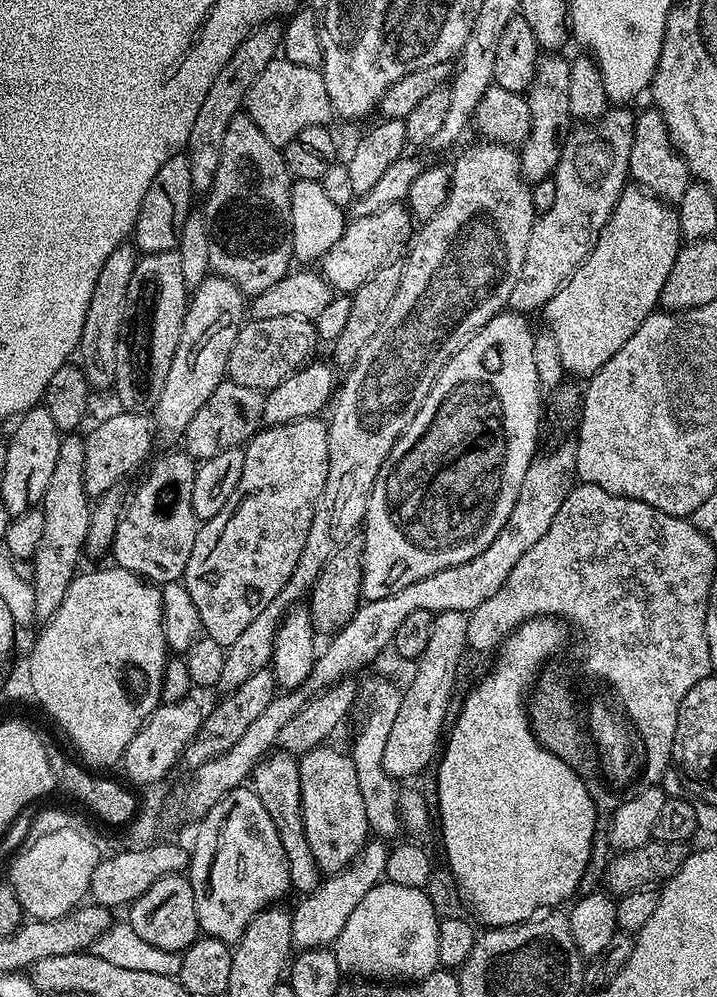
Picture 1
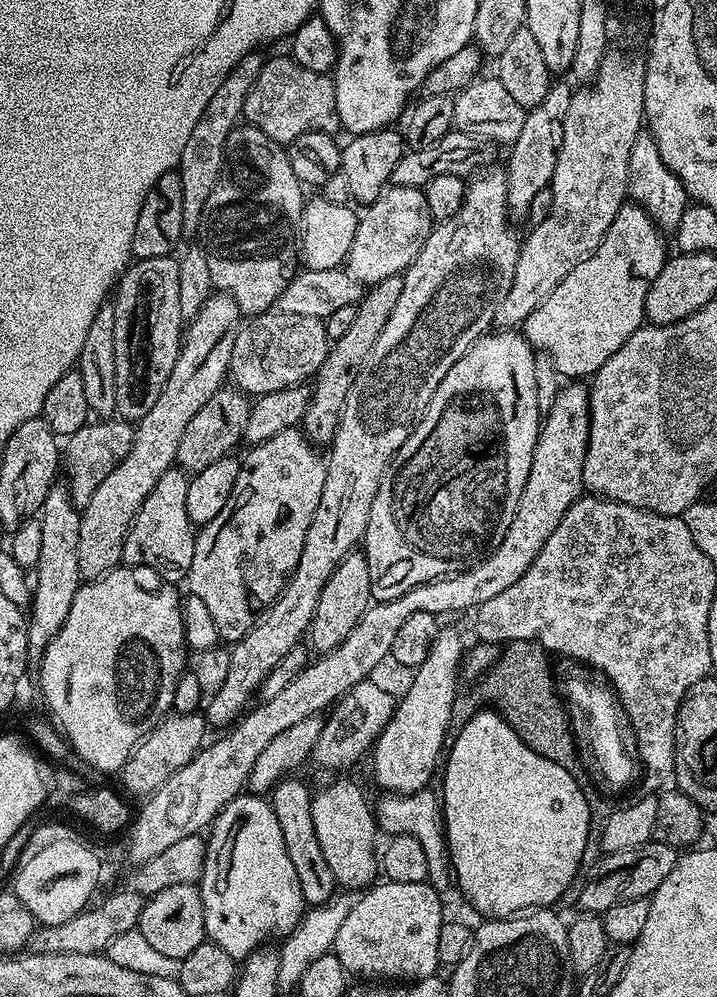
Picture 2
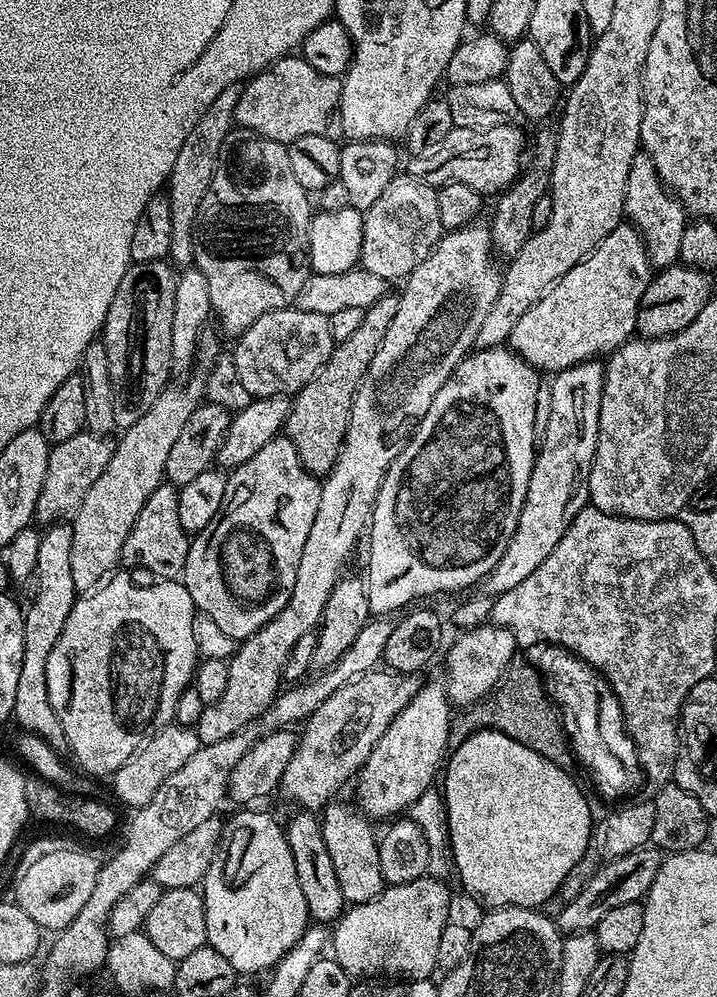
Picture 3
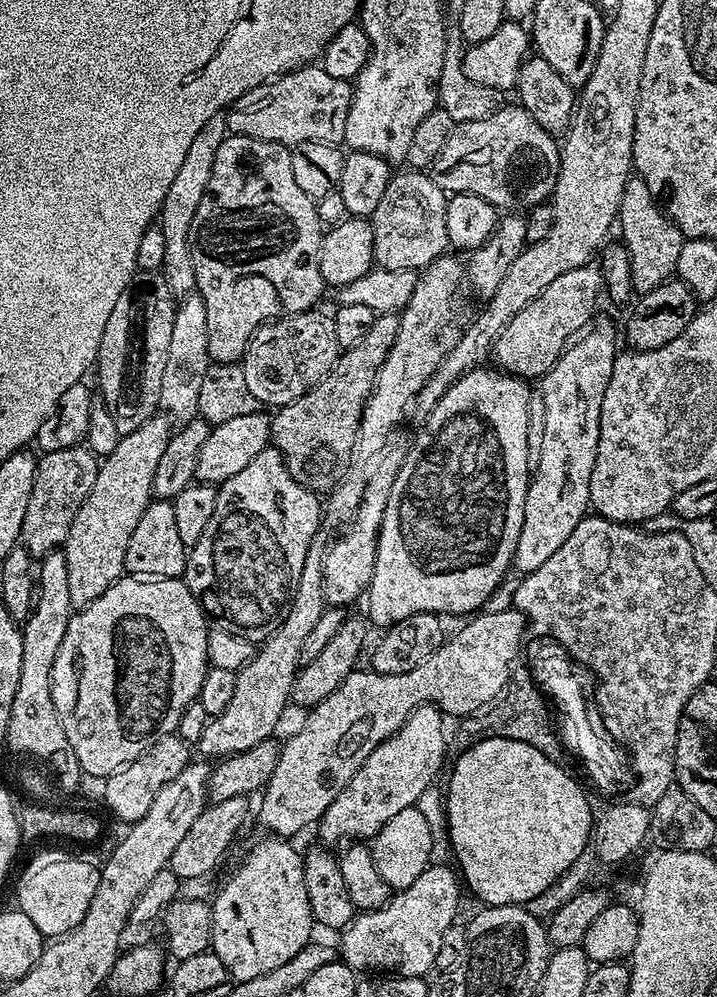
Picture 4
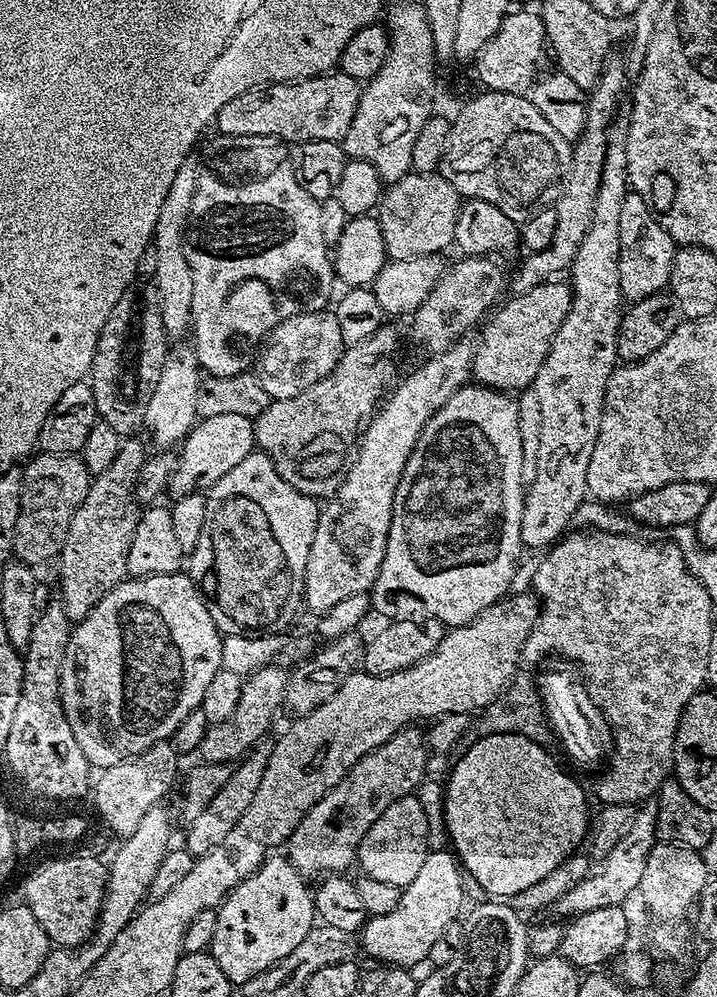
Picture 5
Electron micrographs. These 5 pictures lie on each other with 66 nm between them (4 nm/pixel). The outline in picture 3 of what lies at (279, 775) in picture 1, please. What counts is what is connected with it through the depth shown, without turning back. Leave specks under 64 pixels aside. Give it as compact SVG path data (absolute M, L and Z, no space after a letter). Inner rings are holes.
M296 810L293 813L292 821L286 824L286 835L290 854L294 854L294 870L298 870L298 883L306 898L306 910L317 925L328 926L339 920L346 911L342 886L338 886L338 874L334 874L334 861L330 858L330 850L326 850L317 813L312 810Z

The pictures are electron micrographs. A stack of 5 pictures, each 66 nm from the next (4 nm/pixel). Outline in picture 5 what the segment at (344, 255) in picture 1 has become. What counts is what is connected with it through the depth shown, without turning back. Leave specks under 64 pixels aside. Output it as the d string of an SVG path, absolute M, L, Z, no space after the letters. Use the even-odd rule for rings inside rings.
M411 171L398 182L383 189L378 205L380 233L388 260L406 260L415 256L434 256L454 244L454 226L460 213L462 197L439 174Z

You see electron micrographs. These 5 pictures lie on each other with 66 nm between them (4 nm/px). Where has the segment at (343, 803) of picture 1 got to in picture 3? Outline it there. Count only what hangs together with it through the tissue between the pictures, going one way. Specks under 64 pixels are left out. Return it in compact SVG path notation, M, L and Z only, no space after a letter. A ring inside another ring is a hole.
M333 802L323 809L319 817L320 829L326 842L326 850L330 850L330 858L334 861L334 874L338 874L338 886L342 886L345 901L353 906L377 899L386 885L382 874L382 862L378 862L378 836L377 833L372 833L373 825L369 817L351 803L340 803Z

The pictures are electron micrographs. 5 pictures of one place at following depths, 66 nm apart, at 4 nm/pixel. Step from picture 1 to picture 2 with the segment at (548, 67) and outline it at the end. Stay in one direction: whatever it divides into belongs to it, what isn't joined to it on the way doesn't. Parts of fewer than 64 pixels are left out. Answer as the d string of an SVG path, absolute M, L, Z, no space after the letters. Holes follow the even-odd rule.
M549 83L538 106L527 109L522 130L516 141L510 145L512 153L506 163L508 178L508 210L513 217L527 217L530 202L534 202L534 194L538 190L549 187L554 178L554 170L558 166L558 154L562 146L562 134L566 126L566 114L570 110L570 98L574 88L571 83Z

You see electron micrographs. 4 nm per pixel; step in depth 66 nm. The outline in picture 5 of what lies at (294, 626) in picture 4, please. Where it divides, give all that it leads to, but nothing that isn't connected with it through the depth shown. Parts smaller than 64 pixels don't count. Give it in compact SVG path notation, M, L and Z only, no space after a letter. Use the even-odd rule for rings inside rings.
M269 666L260 668L257 672L247 677L242 686L242 692L238 694L238 704L234 706L234 712L226 722L218 722L209 727L208 733L202 738L198 749L198 756L204 762L236 762L248 755L257 744L265 739L268 727L272 724L272 719L276 716L276 711L281 711L284 702L284 691L288 681L288 672L280 666Z

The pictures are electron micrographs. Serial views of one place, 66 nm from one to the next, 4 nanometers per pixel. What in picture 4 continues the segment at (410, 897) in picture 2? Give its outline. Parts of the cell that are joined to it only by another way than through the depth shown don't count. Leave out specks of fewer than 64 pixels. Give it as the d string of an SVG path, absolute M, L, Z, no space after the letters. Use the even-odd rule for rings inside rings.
M431 864L411 883L397 891L389 901L377 911L363 912L354 916L352 923L343 929L341 959L357 972L374 970L406 977L425 977L426 972L436 965L438 950L446 930L455 923L460 902L460 880L457 873L446 864Z

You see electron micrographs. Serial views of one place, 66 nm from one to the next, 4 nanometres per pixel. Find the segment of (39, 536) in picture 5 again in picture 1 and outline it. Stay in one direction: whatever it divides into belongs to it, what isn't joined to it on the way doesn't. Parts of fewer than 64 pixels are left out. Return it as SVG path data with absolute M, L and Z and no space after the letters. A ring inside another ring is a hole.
M122 411L115 414L114 418L97 423L93 428L92 433L84 436L84 488L89 497L99 498L105 492L111 491L116 486L115 483L128 475L138 464L143 465L149 459L152 432L154 436L154 420L151 415L142 412Z

